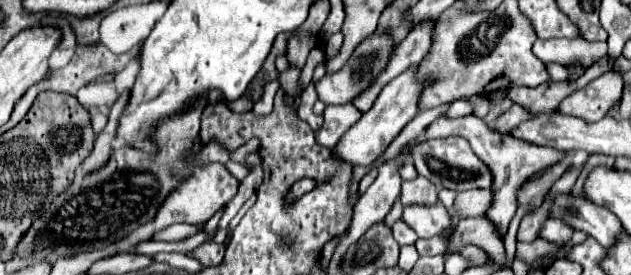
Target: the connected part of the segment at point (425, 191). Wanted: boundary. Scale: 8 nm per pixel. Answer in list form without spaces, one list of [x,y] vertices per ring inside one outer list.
[[[416,177],[402,183],[399,196],[404,206],[411,204],[433,205],[438,201],[438,189],[425,177]]]

